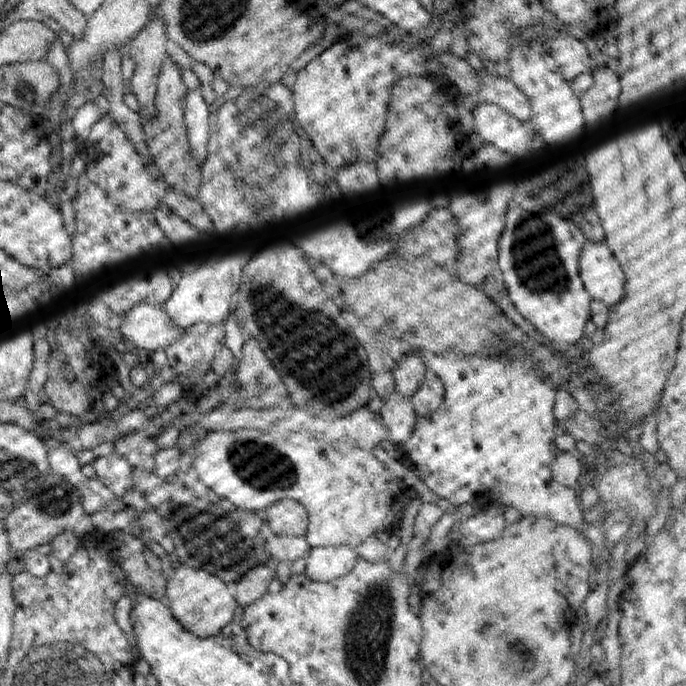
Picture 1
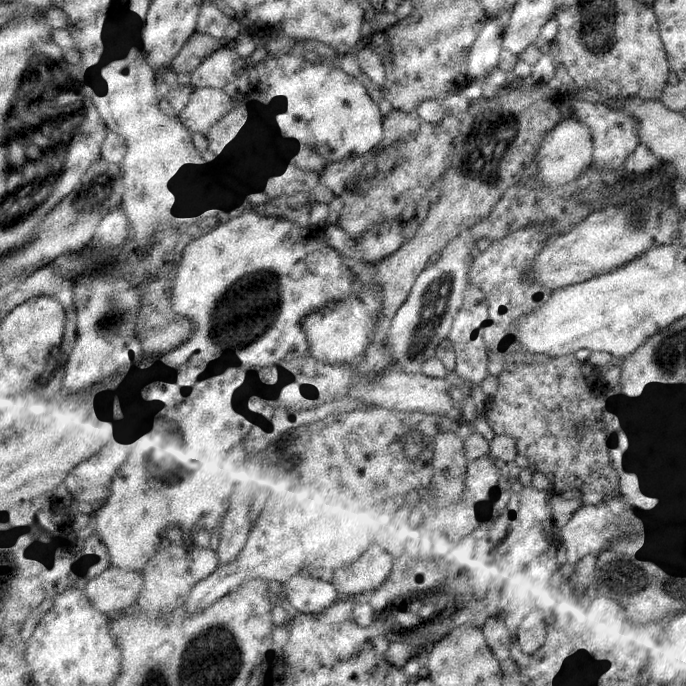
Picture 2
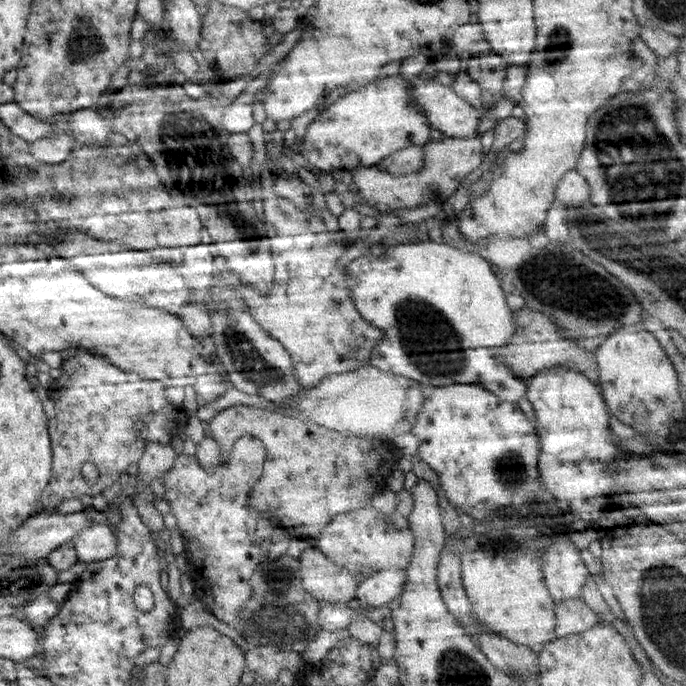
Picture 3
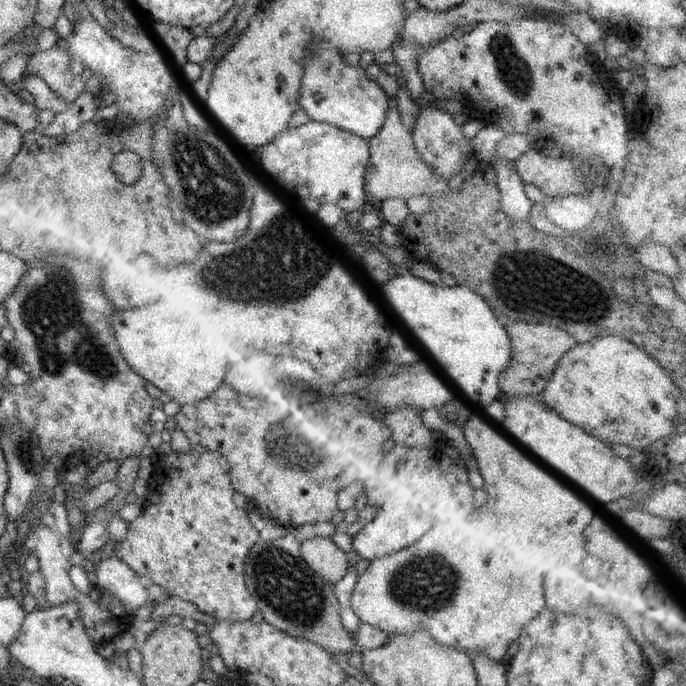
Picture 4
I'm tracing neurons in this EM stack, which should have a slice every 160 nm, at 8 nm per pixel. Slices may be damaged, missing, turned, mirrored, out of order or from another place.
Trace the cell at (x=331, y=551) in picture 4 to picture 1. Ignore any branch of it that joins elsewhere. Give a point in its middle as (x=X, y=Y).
(x=285, y=518)

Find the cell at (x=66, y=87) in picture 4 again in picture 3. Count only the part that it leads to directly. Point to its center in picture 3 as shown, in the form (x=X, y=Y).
(x=182, y=136)

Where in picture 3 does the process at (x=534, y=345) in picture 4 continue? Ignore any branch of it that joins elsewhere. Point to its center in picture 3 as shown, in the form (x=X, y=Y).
(x=535, y=345)

